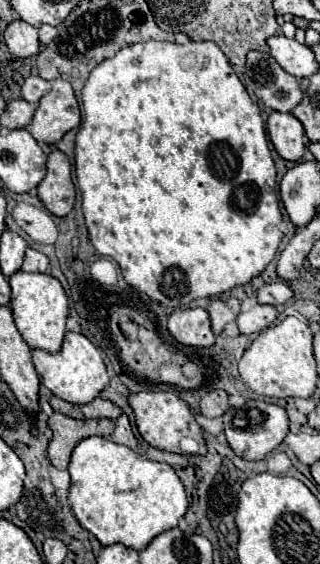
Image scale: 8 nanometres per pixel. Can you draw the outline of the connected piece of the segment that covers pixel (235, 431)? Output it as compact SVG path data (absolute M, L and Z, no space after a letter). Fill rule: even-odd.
M247 400L241 408L229 408L223 414L225 436L233 452L245 460L263 460L271 450L275 450L289 432L289 418L285 408L265 402L265 400Z

